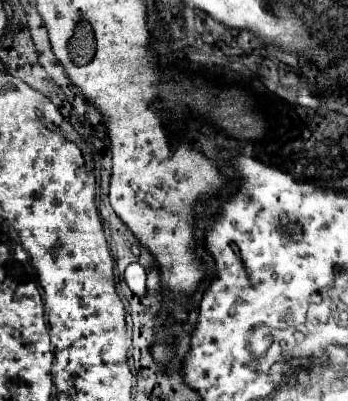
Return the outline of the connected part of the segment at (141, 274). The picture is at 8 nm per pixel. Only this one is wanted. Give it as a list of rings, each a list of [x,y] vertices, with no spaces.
[[[130,264],[128,268],[126,268],[126,272],[124,272],[124,282],[128,284],[128,288],[136,294],[136,296],[144,296],[144,294],[148,294],[148,290],[146,290],[146,272],[144,272],[144,268],[140,266],[140,264]]]

